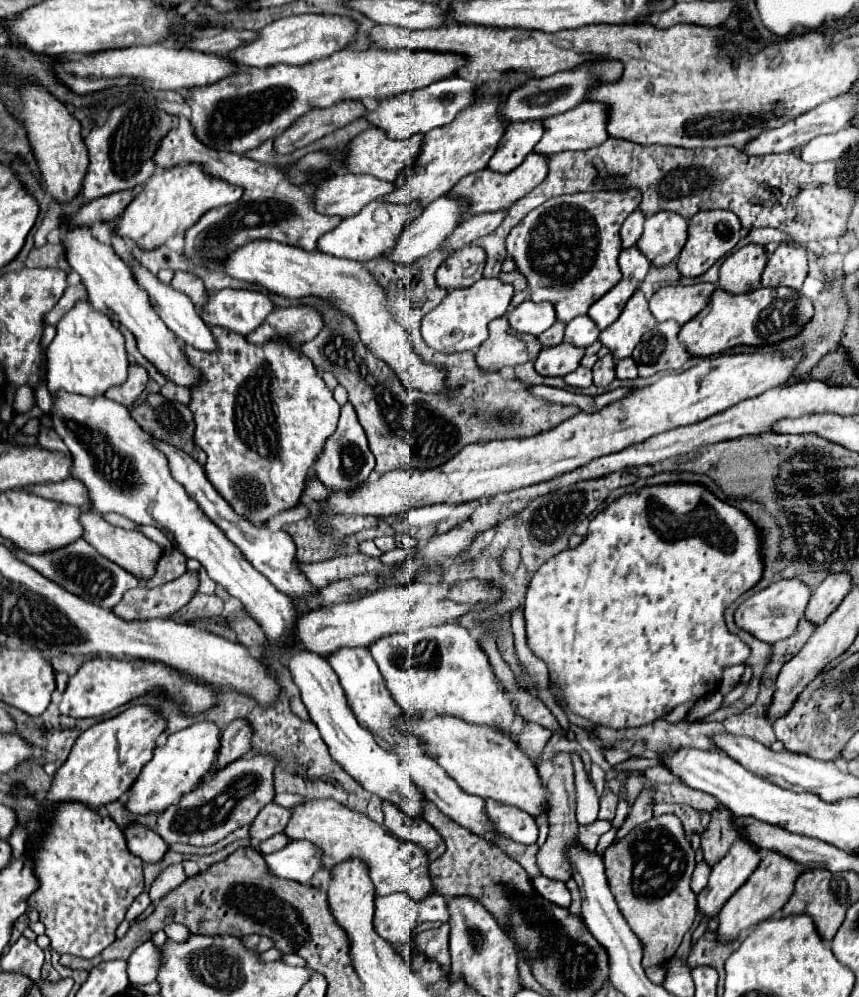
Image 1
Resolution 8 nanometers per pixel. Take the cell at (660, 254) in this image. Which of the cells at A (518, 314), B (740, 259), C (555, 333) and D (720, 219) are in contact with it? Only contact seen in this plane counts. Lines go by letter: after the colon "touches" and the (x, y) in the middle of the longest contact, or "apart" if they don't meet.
A: apart
B: apart
C: apart
D: touches (685, 242)

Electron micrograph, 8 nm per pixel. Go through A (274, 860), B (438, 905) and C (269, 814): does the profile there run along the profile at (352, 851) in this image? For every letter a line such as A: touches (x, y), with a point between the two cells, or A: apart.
A: touches (312, 846)
B: touches (407, 895)
C: touches (287, 820)

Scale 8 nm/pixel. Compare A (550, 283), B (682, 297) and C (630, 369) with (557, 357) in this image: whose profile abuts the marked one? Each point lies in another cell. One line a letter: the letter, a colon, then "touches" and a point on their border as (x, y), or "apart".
A: apart
B: apart
C: apart

